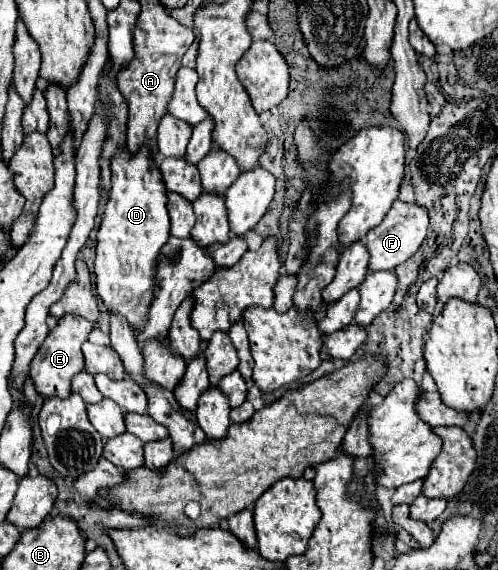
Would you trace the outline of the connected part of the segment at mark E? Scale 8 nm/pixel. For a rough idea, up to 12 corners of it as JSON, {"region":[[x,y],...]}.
{"region":[[65,314],[37,350],[29,378],[43,398],[71,394],[93,324]]}

